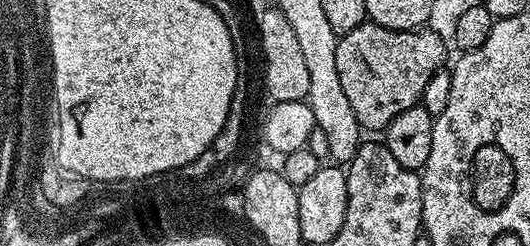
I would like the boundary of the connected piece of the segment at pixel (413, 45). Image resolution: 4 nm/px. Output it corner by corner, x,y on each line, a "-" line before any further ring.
372,21
360,23
355,29
351,29
351,33
340,36
335,49
335,65
339,72
339,81
343,85
343,94
347,96
347,102
351,104
351,110
355,112
355,117
359,121
359,125
366,132
377,131
384,132
385,128
391,125
391,121
395,121
395,117
399,117
399,113
403,113
403,109
411,109
418,106
421,101
423,89
427,89
427,81
431,81
431,77
437,71
442,70
446,66
445,63
445,45
446,40
438,36
435,32
428,29
418,29
413,31
396,31
395,29
383,28
379,24

